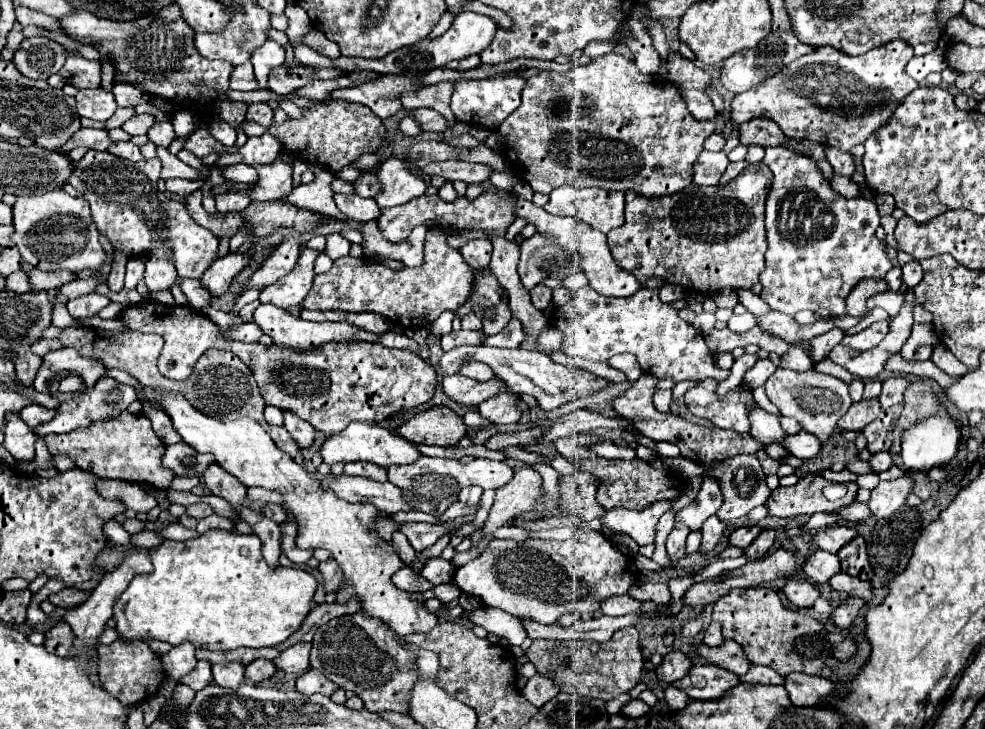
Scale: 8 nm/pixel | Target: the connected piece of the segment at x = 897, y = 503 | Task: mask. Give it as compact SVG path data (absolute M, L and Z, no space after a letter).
M908 476L894 478L894 480L880 480L880 484L872 490L868 500L868 508L874 518L890 518L912 492L912 480Z

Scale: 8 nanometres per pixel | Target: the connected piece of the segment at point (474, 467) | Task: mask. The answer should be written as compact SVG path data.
M422 456L416 462L406 466L388 466L386 472L388 472L388 480L402 490L402 496L406 498L408 506L412 506L412 510L422 510L432 516L440 516L450 504L454 504L462 488L478 484L482 488L496 490L504 486L514 474L510 466L496 460L474 458L470 464L460 464L458 460L430 458L430 456Z

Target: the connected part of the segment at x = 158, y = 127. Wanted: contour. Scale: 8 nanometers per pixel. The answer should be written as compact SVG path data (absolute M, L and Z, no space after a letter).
M156 122L156 124L152 126L152 130L148 130L148 138L150 138L150 142L154 142L156 146L168 148L168 144L170 144L176 136L174 136L174 130L172 130L172 124L170 124L170 122Z

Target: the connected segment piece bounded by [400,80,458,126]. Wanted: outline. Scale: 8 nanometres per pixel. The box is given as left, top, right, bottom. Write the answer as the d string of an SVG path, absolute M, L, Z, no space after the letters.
M438 82L438 84L432 84L432 86L420 86L416 92L404 92L400 96L402 100L402 106L406 110L414 110L414 108L432 108L436 112L440 112L446 120L448 120L448 126L454 126L456 120L452 118L452 110L450 110L450 96L452 96L452 90L454 86L458 84L456 82Z

